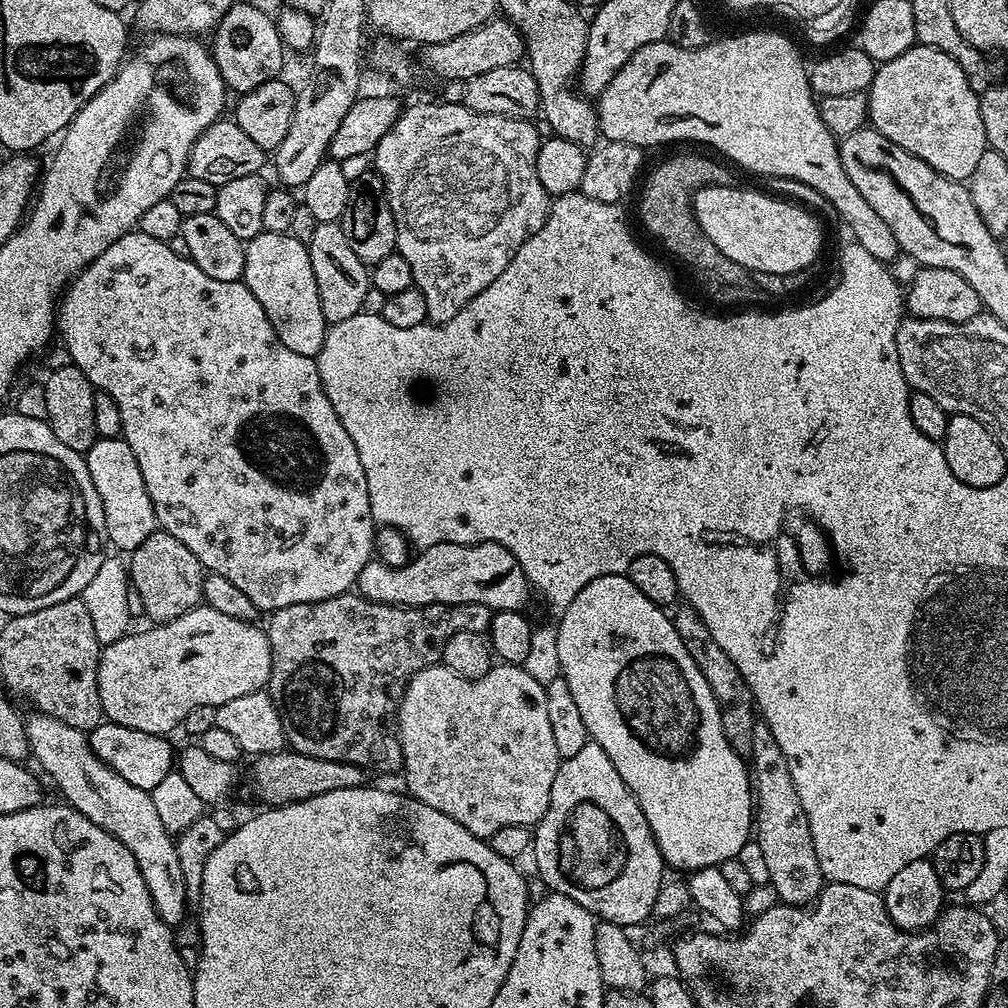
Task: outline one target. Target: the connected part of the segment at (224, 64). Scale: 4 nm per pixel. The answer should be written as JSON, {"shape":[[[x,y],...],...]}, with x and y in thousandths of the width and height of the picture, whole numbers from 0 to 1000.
{"shape":[[[232,2],[228,10],[224,10],[224,14],[215,22],[208,39],[210,39],[208,51],[222,78],[223,88],[230,90],[231,87],[234,93],[241,93],[260,85],[260,81],[275,78],[281,72],[278,70],[282,67],[282,55],[284,55],[282,39],[274,29],[274,20],[266,17],[254,4]]]}

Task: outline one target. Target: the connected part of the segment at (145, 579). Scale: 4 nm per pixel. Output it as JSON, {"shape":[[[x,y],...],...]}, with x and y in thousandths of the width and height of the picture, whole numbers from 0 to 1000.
{"shape":[[[156,526],[141,538],[141,542],[134,544],[129,549],[129,555],[125,563],[129,572],[129,583],[139,594],[143,607],[148,611],[152,620],[164,619],[181,609],[185,609],[189,603],[199,598],[202,589],[202,573],[204,564],[173,534],[168,528]]]}

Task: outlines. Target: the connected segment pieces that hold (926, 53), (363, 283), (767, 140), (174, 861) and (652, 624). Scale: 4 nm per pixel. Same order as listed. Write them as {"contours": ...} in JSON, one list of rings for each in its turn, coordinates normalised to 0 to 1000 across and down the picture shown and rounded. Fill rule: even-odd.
{"contours":[[[[914,43],[900,48],[891,54],[891,58],[876,61],[870,66],[869,76],[865,78],[861,91],[861,109],[864,126],[944,179],[959,180],[960,175],[966,173],[966,164],[974,158],[980,146],[978,129],[974,125],[972,95],[962,85],[954,65],[950,65],[950,62],[946,62],[946,58],[935,50],[920,48]]],[[[336,221],[313,223],[305,244],[308,264],[312,264],[312,280],[315,280],[319,312],[326,322],[360,310],[363,288],[367,284],[367,266],[359,260],[359,256],[355,256],[355,252],[351,252],[340,225]]],[[[734,32],[731,36],[718,36],[715,40],[707,39],[695,48],[678,48],[662,38],[637,46],[637,50],[628,54],[625,62],[621,62],[621,65],[617,65],[617,69],[613,69],[613,73],[609,73],[609,77],[605,77],[605,85],[601,85],[601,89],[597,89],[597,93],[593,96],[593,114],[595,116],[595,135],[603,141],[621,141],[640,149],[646,149],[650,143],[667,143],[670,139],[688,139],[690,143],[703,143],[704,146],[711,147],[715,151],[713,154],[719,160],[727,159],[727,161],[722,161],[729,164],[731,168],[733,168],[732,166],[739,167],[740,170],[751,171],[754,175],[775,175],[778,179],[791,179],[792,182],[799,183],[804,189],[811,190],[833,213],[834,220],[845,229],[844,237],[853,242],[855,248],[867,252],[869,258],[878,260],[888,259],[889,255],[894,253],[893,242],[887,236],[883,224],[879,224],[879,220],[875,220],[875,216],[871,216],[867,204],[863,204],[863,200],[859,200],[859,196],[855,196],[855,192],[851,192],[847,181],[843,181],[843,176],[839,174],[839,167],[835,165],[830,136],[826,135],[825,130],[819,125],[819,121],[815,121],[813,116],[813,105],[806,90],[803,68],[800,63],[798,67],[798,60],[794,57],[789,42],[774,32]]],[[[43,708],[29,709],[26,714],[26,729],[31,753],[36,753],[44,761],[43,769],[60,781],[64,795],[76,806],[80,806],[93,819],[101,819],[110,829],[115,829],[137,855],[137,863],[149,883],[149,891],[157,907],[168,919],[176,919],[183,913],[188,886],[181,871],[181,859],[177,855],[177,845],[172,826],[167,825],[157,810],[151,795],[151,787],[125,776],[105,756],[93,748],[87,738],[87,731],[65,716],[58,716]]],[[[622,570],[594,571],[589,573],[562,601],[562,605],[555,608],[556,620],[550,623],[550,655],[554,660],[555,670],[559,671],[562,681],[565,681],[565,688],[569,688],[569,697],[577,708],[577,716],[581,716],[586,737],[597,740],[609,756],[609,764],[617,771],[617,776],[629,788],[633,800],[637,800],[637,808],[641,808],[641,815],[651,832],[653,843],[657,847],[660,858],[664,862],[676,861],[679,867],[691,865],[694,861],[709,861],[719,857],[722,853],[731,852],[748,825],[748,779],[744,769],[743,759],[739,751],[727,742],[720,732],[716,720],[716,703],[714,697],[708,692],[708,685],[704,685],[704,677],[696,673],[696,665],[688,653],[685,653],[685,645],[677,637],[673,625],[667,619],[667,612],[656,600],[645,597],[629,577],[625,577]]]]}

